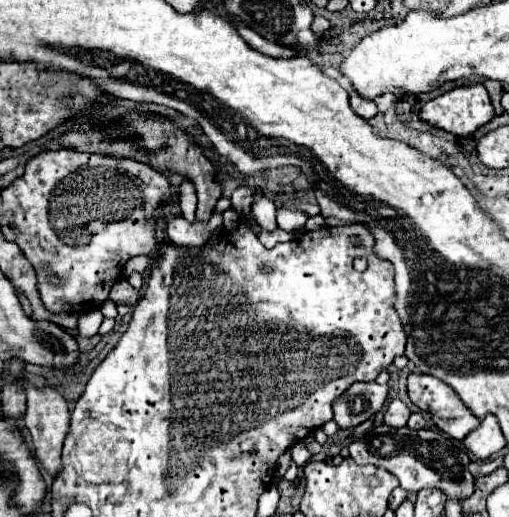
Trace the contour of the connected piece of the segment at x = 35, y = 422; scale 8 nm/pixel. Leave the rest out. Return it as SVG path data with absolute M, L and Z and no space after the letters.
M27 383L25 427L31 433L33 451L35 451L35 457L39 459L41 467L51 477L57 477L57 473L61 473L61 447L63 447L63 439L65 439L65 435L69 431L69 409L67 409L67 401L59 393L55 393L53 387L37 389L31 383Z

